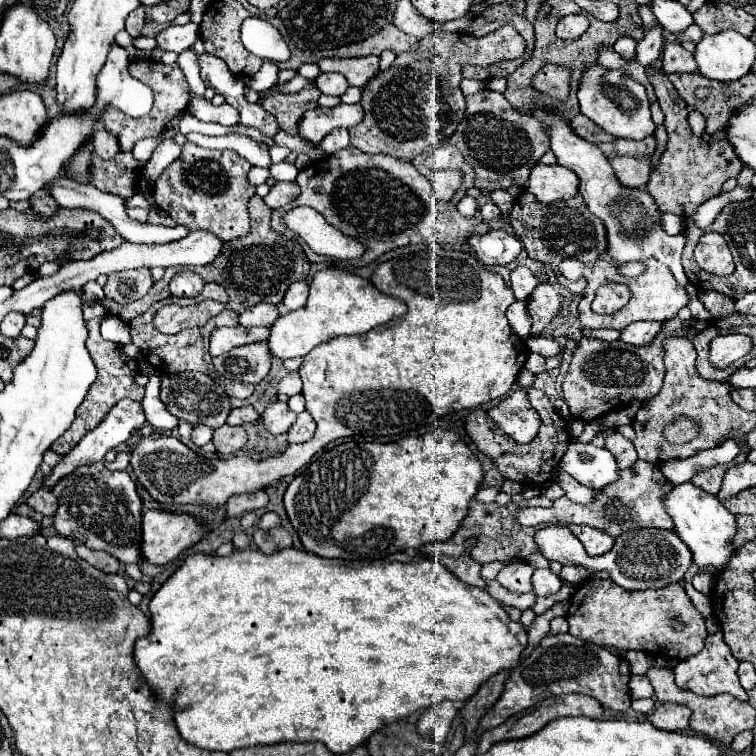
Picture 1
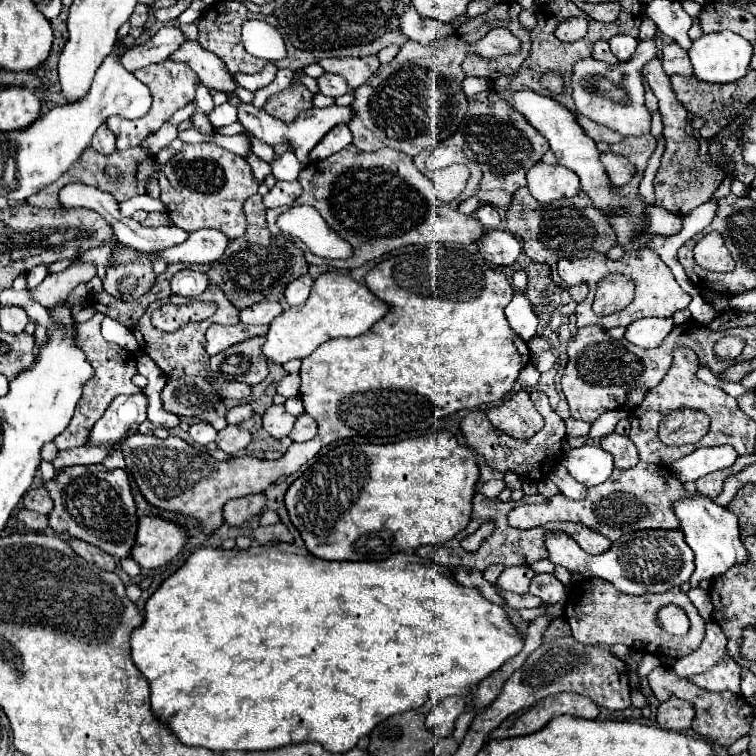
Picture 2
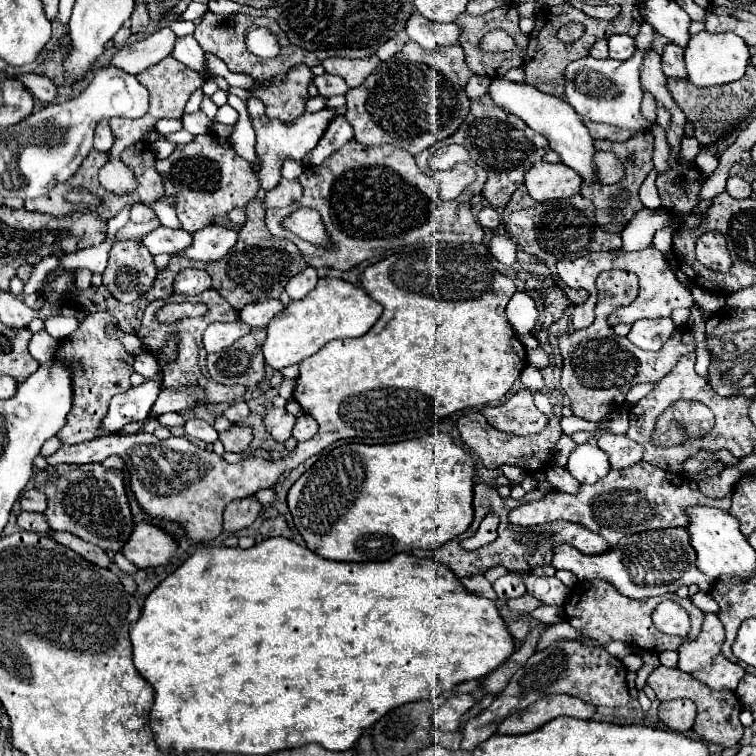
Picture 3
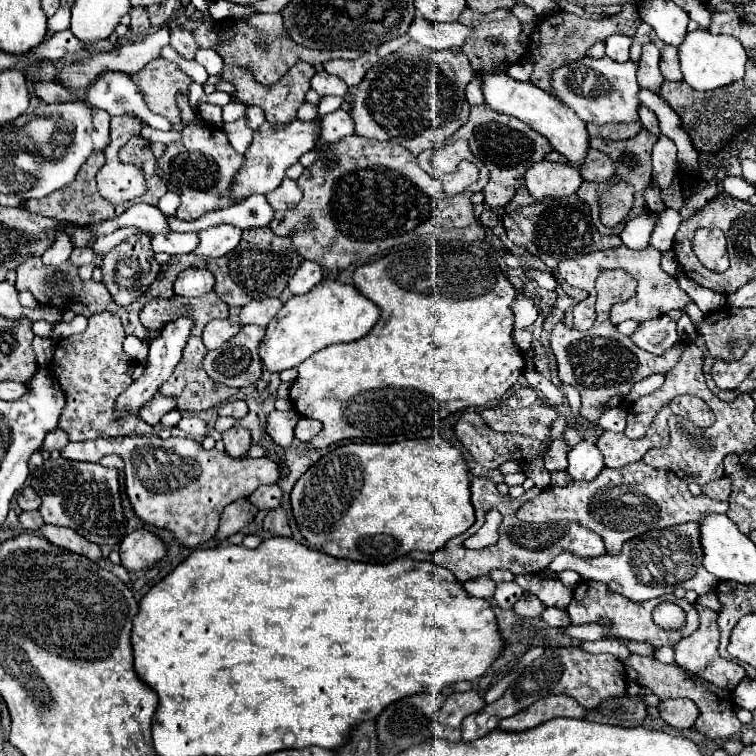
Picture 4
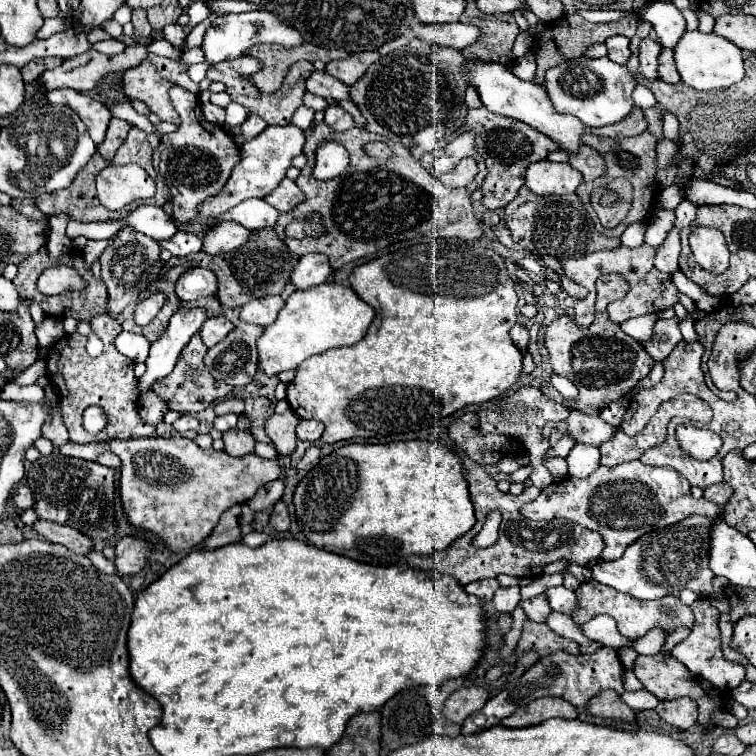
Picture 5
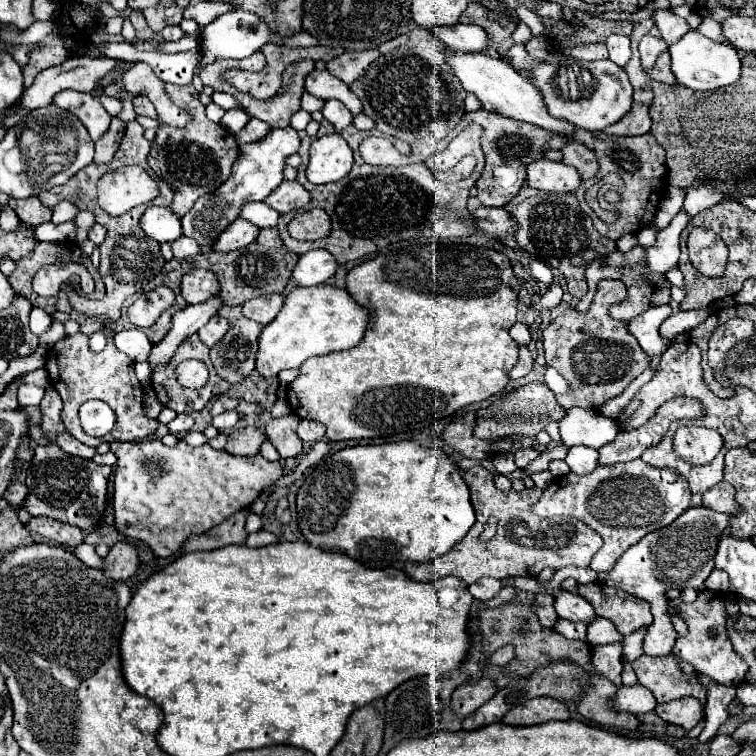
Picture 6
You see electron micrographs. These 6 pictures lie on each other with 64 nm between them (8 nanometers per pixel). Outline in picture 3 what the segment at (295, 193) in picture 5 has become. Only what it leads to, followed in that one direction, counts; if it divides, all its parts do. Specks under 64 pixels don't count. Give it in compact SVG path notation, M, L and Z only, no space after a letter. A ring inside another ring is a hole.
M280 180L278 186L266 192L264 204L266 208L284 208L302 198L302 186L298 180Z

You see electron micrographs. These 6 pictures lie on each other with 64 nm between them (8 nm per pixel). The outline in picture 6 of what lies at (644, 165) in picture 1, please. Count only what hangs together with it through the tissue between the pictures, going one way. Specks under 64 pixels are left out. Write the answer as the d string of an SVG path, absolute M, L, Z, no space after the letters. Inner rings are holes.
M572 140L570 144L566 144L562 148L562 154L564 154L562 162L566 162L568 166L574 166L582 174L582 180L590 180L596 176L600 166L598 166L598 160L590 148Z

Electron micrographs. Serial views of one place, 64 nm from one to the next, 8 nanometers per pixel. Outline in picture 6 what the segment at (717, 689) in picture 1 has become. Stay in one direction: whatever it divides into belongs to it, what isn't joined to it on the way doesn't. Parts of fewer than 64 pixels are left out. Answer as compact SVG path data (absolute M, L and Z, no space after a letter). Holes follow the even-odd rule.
M704 590L698 594L696 602L692 604L680 604L680 616L686 620L688 624L688 636L676 640L674 644L674 654L688 662L698 674L710 676L714 682L724 684L724 686L738 686L744 682L744 674L746 674L746 662L734 654L732 644L726 636L726 610L724 610L724 598L718 592L712 590Z

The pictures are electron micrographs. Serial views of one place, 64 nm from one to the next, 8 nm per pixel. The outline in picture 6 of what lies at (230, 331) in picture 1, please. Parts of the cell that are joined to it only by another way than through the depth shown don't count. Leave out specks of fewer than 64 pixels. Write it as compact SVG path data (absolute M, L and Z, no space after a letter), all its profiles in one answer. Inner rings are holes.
M214 316L214 318L210 318L210 322L206 326L202 326L202 330L198 330L198 336L208 348L212 348L216 342L220 342L224 338L228 328L230 328L230 322L226 318Z

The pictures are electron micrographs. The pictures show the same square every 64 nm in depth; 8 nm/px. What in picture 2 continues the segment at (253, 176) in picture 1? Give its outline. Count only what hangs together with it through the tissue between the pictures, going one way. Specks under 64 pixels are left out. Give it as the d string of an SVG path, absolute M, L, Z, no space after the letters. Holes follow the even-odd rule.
M250 156L248 158L248 164L252 166L252 176L256 182L264 182L266 180L266 174L270 174L270 164L266 164L264 160L258 160L256 156Z

